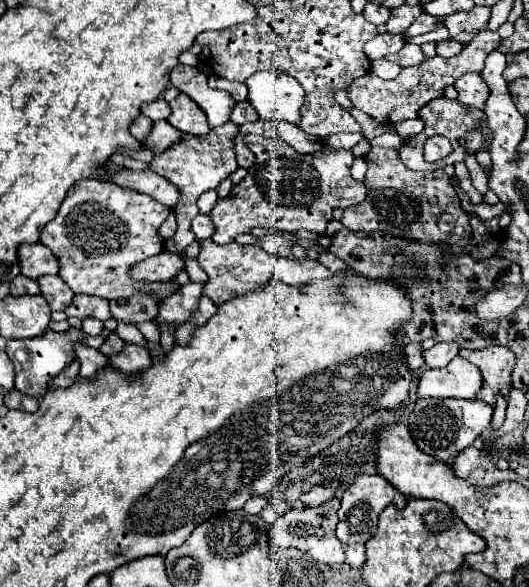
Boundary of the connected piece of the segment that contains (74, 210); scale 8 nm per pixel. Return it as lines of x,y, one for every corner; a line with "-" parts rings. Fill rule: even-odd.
80,180
68,190
56,218
44,226
40,242
58,258
58,276
74,294
128,300
136,292
148,292
156,298
166,298
178,290
176,282
138,282
130,278
130,266
164,250
158,228
166,216
166,206
148,194
116,186
108,180

